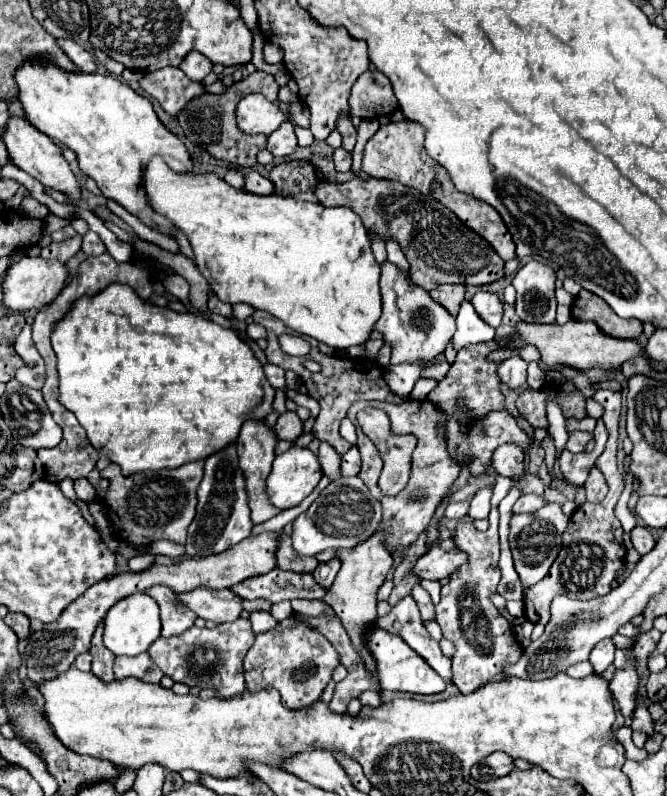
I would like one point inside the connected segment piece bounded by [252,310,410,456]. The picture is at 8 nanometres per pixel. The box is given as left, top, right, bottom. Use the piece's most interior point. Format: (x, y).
(342, 381)

